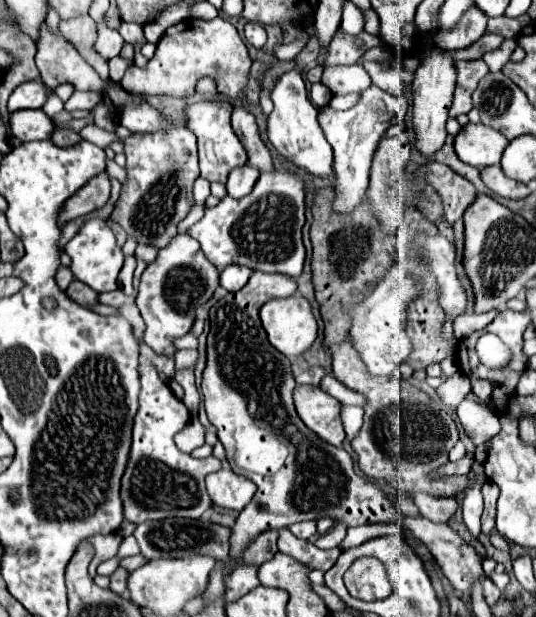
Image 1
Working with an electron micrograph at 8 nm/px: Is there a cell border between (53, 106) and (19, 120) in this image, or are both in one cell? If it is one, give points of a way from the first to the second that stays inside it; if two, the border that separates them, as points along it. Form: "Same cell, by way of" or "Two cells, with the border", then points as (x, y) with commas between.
Two cells, with the border (42, 109), (48, 114), (48, 117), (51, 117), (54, 121), (56, 121)

